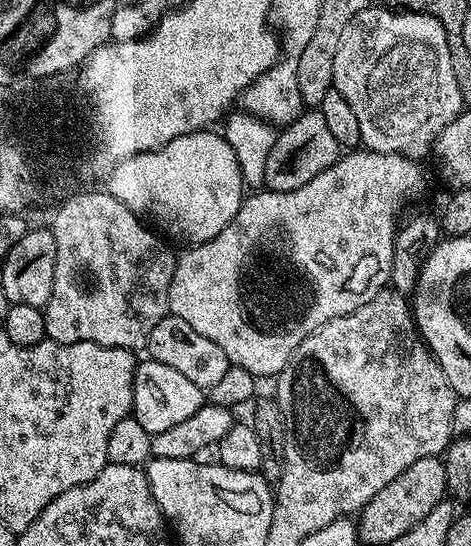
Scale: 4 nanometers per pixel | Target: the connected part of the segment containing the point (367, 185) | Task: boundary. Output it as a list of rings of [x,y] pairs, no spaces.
[[[359,147],[353,151],[343,152],[338,161],[332,163],[332,167],[320,171],[320,175],[316,175],[316,179],[304,183],[304,187],[296,187],[296,191],[251,192],[243,200],[240,211],[236,211],[232,223],[228,223],[228,227],[224,227],[224,231],[220,231],[220,235],[216,235],[216,239],[208,239],[199,245],[189,246],[185,250],[186,254],[183,257],[181,254],[175,260],[172,287],[168,291],[169,312],[175,317],[184,319],[184,323],[189,323],[195,331],[200,331],[200,335],[212,339],[212,343],[216,343],[216,347],[220,347],[220,351],[224,351],[224,355],[228,355],[230,364],[244,367],[244,371],[248,371],[255,379],[277,378],[284,366],[289,363],[295,347],[309,333],[324,327],[324,323],[328,323],[332,319],[356,311],[356,307],[364,307],[364,303],[368,303],[368,299],[372,299],[380,290],[390,285],[392,247],[400,218],[403,216],[402,204],[422,193],[422,169],[418,165],[421,164],[413,157],[401,157],[395,153],[373,153],[371,149]]]

